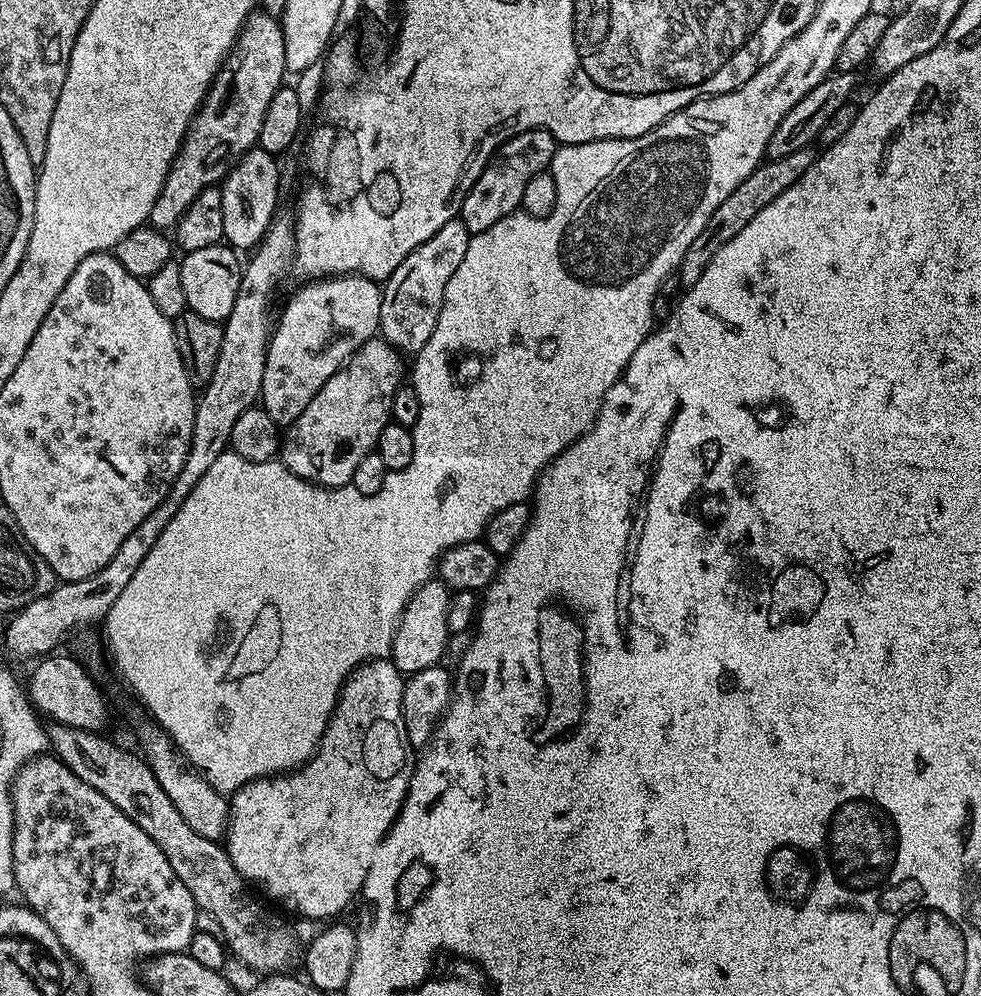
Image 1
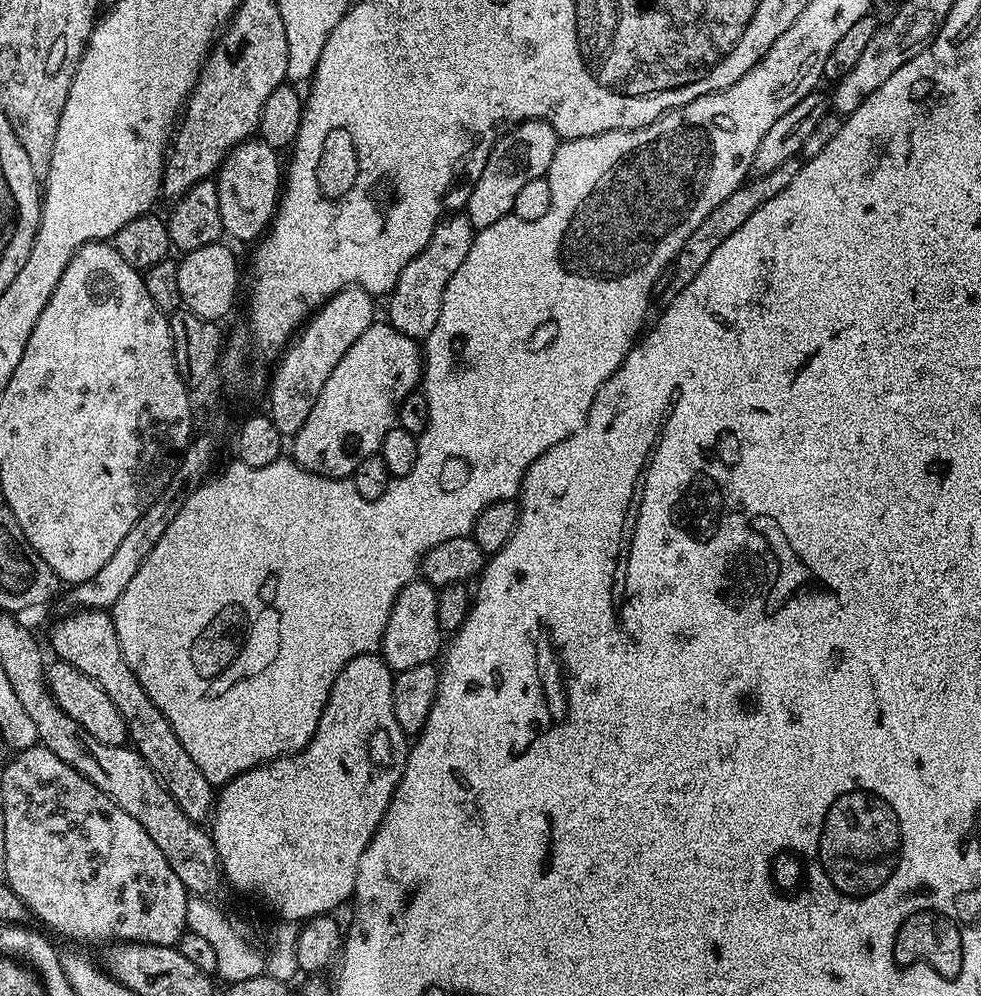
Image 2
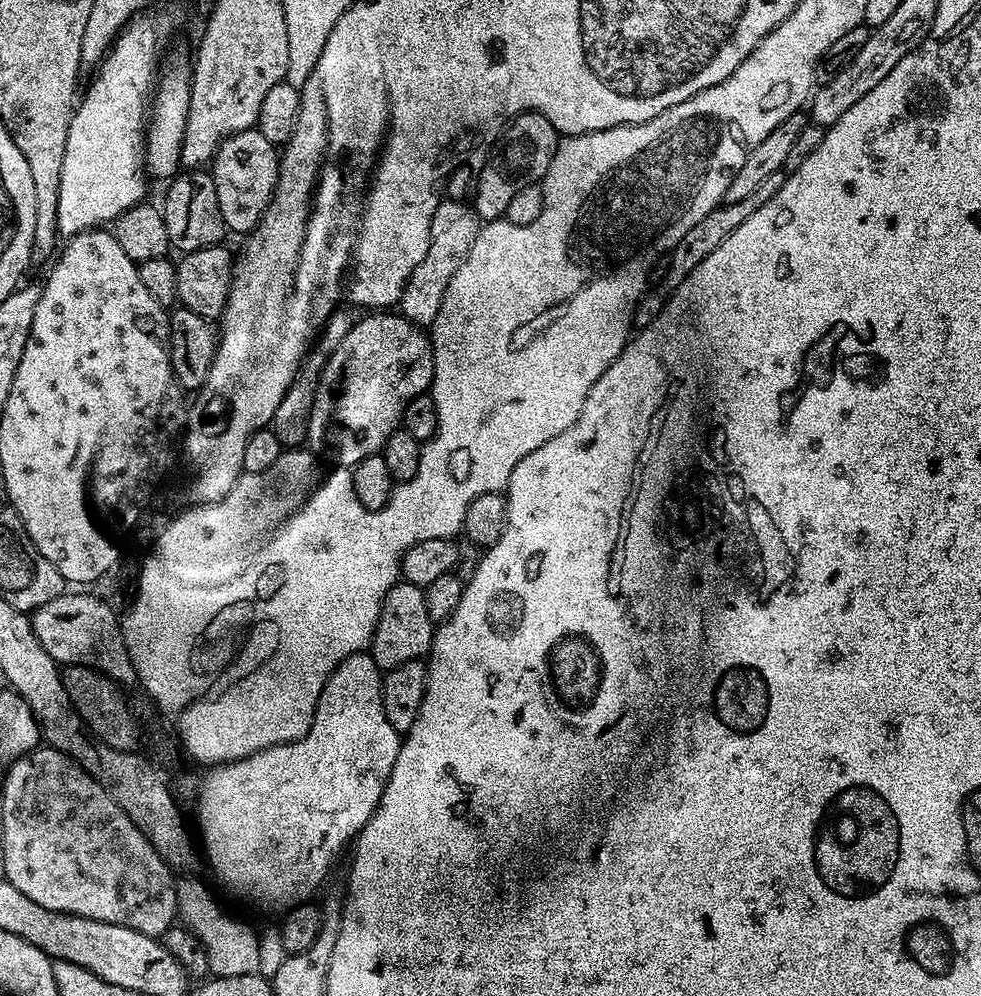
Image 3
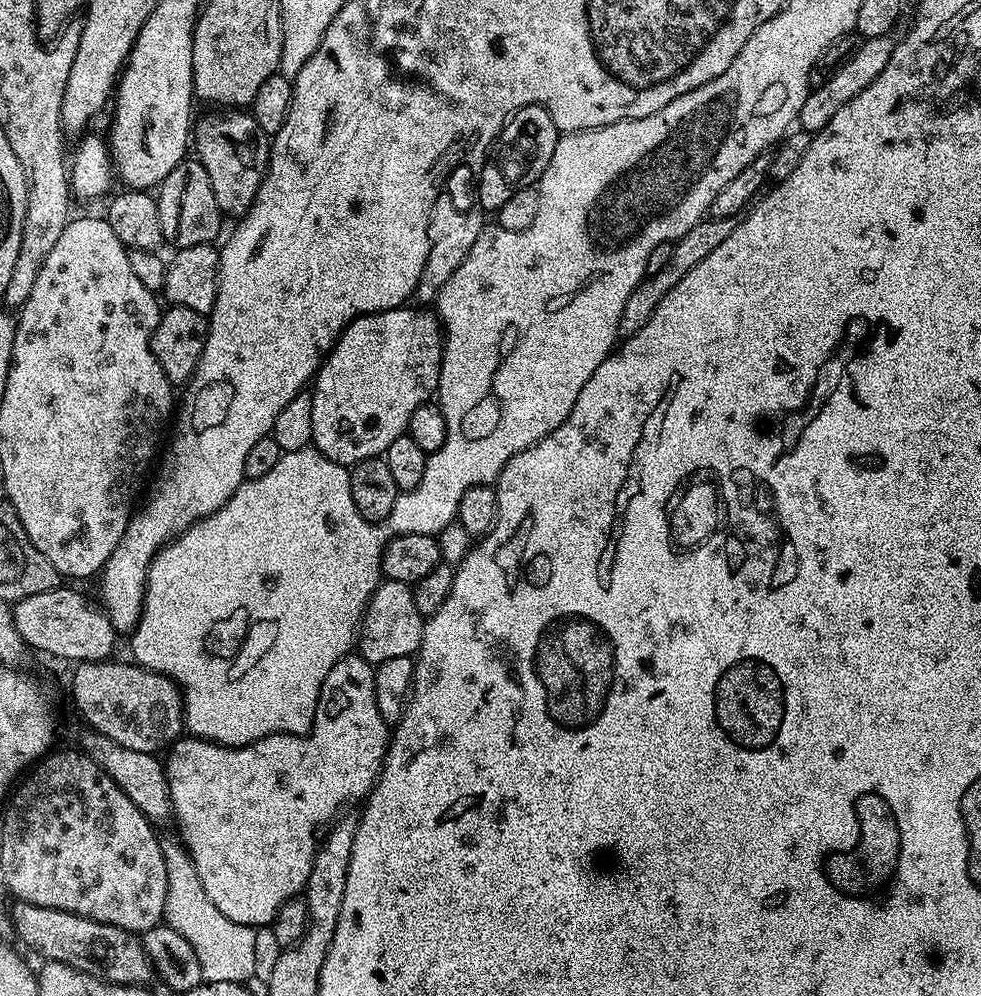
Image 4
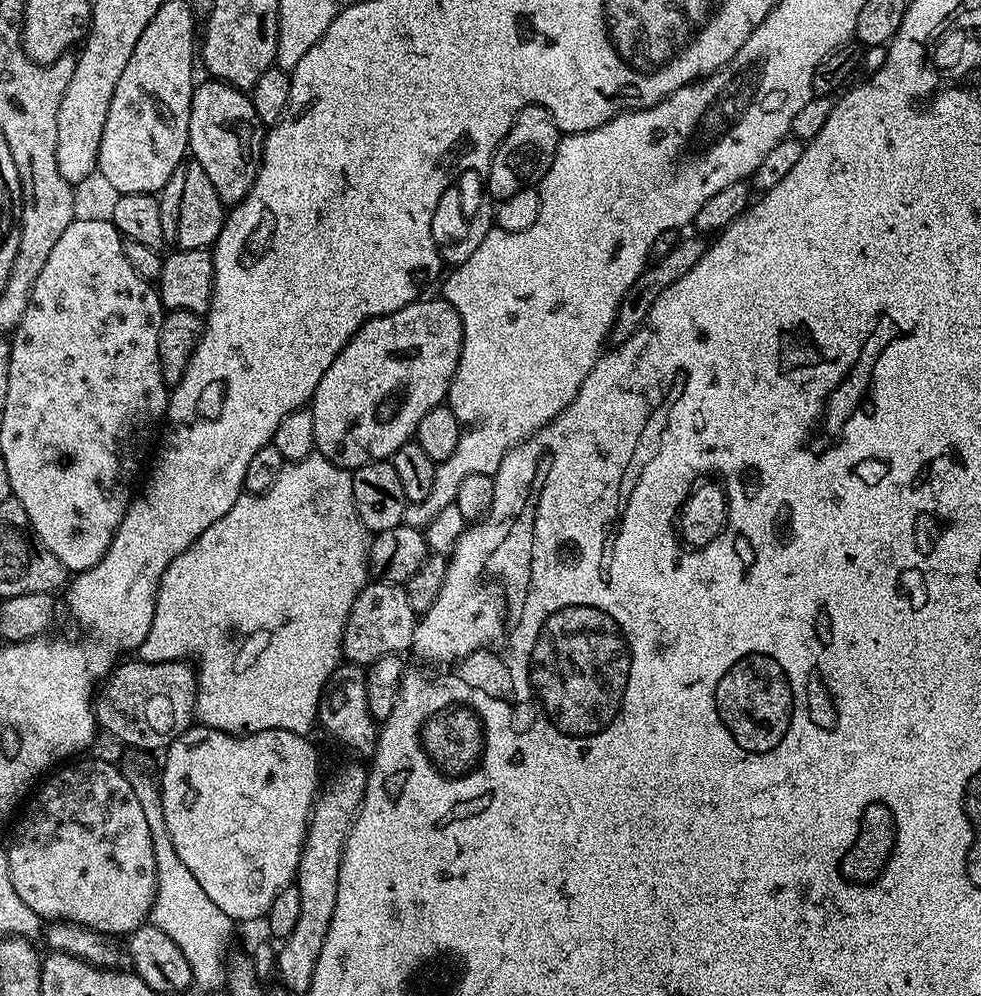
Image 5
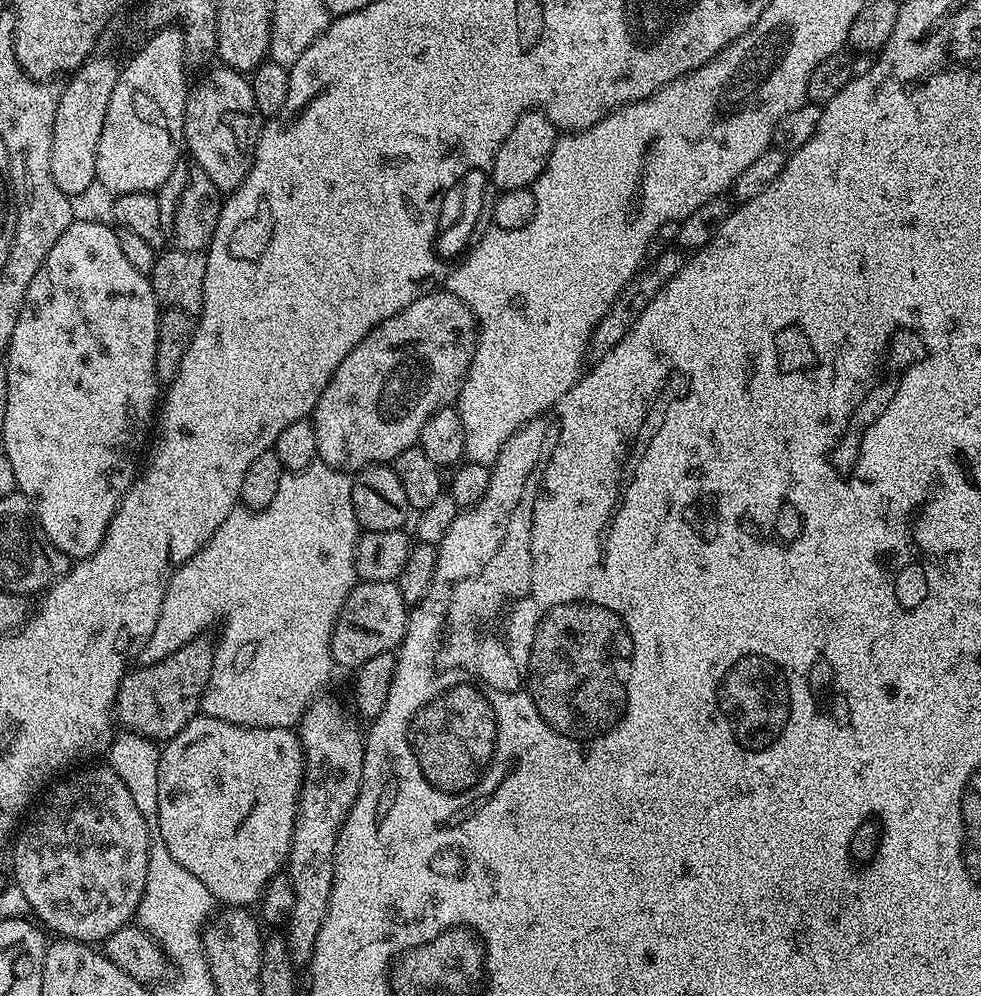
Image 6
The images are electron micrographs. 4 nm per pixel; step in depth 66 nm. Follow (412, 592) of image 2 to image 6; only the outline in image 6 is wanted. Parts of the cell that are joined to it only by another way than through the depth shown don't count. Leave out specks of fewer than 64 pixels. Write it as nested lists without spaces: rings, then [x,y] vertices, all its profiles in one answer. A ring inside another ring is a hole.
[[[397,581],[357,582],[350,590],[332,631],[332,659],[349,670],[355,670],[383,652],[399,649],[408,629],[410,605],[404,601]]]

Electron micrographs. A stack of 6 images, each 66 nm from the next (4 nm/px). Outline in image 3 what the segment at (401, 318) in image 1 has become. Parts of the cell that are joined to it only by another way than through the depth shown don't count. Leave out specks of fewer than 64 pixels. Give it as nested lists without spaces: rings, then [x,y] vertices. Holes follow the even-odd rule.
[[[441,199],[440,205],[434,210],[434,222],[430,222],[430,246],[426,250],[426,258],[414,266],[414,274],[406,282],[406,286],[400,295],[398,305],[399,315],[402,315],[412,324],[418,325],[419,328],[427,329],[438,318],[438,310],[442,310],[442,298],[450,278],[454,278],[454,273],[458,271],[458,266],[466,262],[470,254],[470,246],[474,246],[474,238],[478,238],[482,227],[482,221],[476,214],[475,207],[463,204],[460,200]]]

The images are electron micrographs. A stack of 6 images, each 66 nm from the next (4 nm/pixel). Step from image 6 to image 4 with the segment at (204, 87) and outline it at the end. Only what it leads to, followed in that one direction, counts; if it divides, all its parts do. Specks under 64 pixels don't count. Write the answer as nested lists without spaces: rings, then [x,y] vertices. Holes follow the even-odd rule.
[[[220,110],[217,113],[217,116],[208,116],[195,125],[194,152],[196,148],[195,155],[206,174],[210,174],[220,211],[225,217],[239,218],[248,213],[264,181],[270,136],[247,111]]]

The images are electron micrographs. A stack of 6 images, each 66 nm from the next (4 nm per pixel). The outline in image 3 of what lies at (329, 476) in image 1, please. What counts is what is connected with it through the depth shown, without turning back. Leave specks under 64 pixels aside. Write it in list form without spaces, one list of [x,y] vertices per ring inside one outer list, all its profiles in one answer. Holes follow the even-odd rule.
[[[380,310],[353,323],[350,334],[338,342],[320,371],[320,383],[316,386],[316,401],[308,423],[307,443],[313,449],[325,444],[332,451],[337,465],[355,466],[362,458],[375,456],[384,444],[401,427],[404,411],[414,398],[425,395],[431,389],[434,366],[432,365],[432,341],[429,333],[410,323],[404,316]]]

